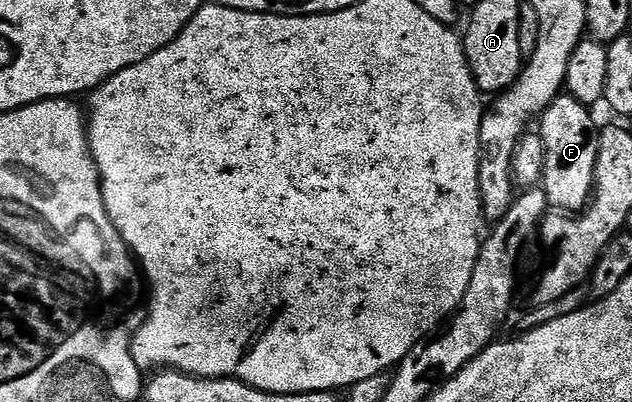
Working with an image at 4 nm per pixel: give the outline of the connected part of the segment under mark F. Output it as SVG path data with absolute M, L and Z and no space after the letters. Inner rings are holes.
M560 93L543 111L538 120L537 133L543 142L543 173L541 186L547 194L547 206L559 213L579 213L586 208L593 198L595 189L595 166L599 152L600 128L595 127L592 108L586 107L573 96Z

